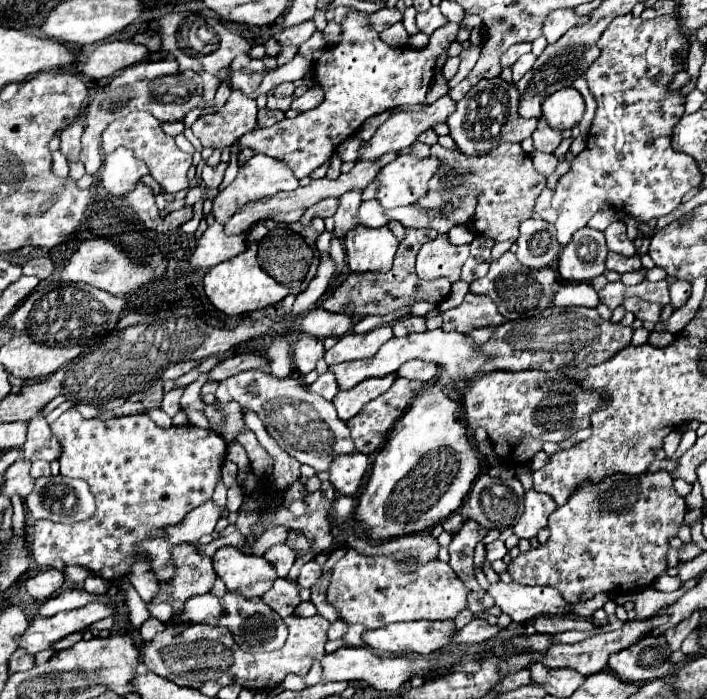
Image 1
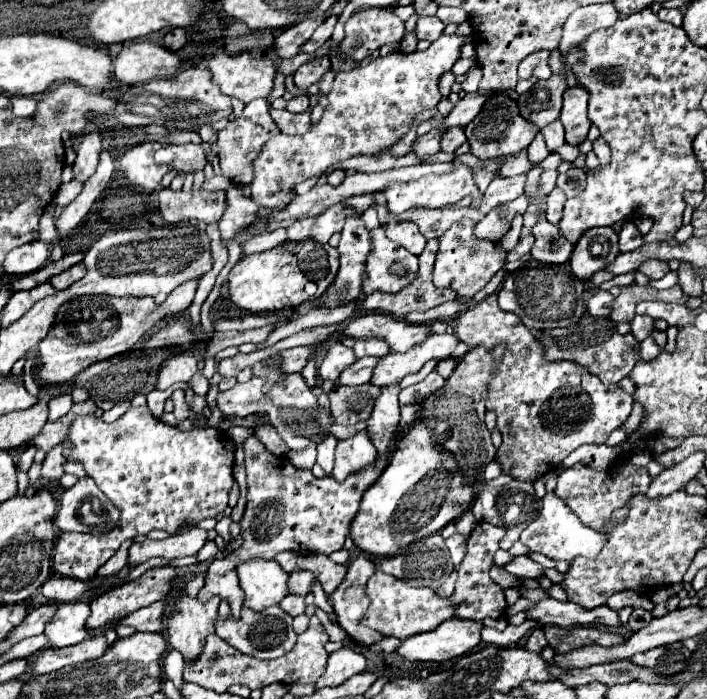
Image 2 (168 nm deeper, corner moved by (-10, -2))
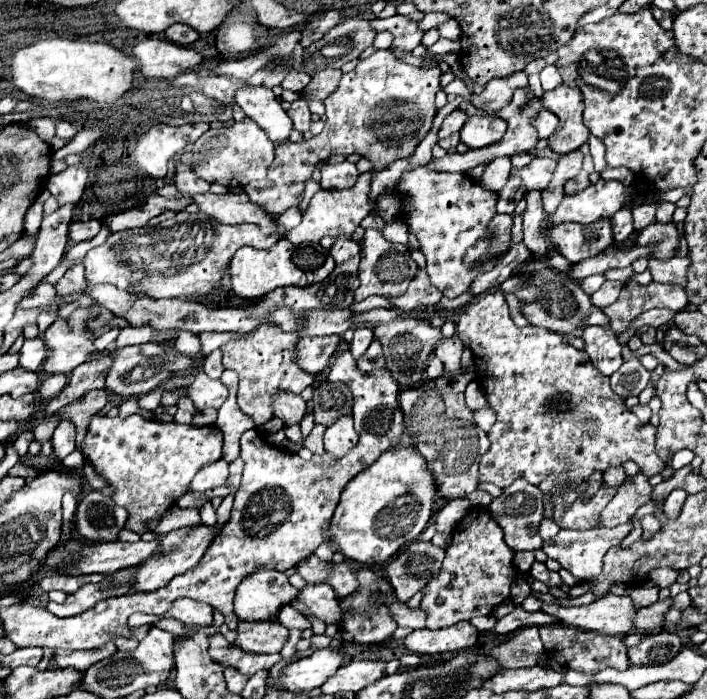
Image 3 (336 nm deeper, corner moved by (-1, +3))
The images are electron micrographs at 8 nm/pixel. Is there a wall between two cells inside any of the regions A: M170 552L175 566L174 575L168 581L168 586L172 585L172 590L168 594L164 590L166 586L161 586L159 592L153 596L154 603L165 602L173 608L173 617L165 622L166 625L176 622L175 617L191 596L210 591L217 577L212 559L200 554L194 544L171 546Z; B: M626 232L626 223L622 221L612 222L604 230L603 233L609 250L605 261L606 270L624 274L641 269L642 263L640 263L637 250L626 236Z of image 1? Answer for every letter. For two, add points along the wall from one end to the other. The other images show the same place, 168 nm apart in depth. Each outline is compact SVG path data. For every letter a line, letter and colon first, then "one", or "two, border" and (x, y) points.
A: one
B: two, border (609, 251), (615, 251), (626, 257), (637, 255)

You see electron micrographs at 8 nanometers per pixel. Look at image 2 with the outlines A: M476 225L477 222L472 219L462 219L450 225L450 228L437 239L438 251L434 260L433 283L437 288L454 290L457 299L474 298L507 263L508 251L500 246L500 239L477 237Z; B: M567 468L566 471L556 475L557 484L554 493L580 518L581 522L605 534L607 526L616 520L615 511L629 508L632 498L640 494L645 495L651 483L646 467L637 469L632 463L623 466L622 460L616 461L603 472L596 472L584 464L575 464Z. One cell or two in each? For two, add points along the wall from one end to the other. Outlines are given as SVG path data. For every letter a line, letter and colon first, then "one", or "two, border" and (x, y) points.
A: one
B: one

